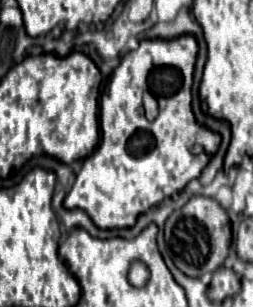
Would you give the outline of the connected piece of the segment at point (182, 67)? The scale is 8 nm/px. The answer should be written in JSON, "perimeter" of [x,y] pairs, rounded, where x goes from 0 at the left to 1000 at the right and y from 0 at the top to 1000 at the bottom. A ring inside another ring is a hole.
{"perimeter":[[[711,117],[688,130],[561,130],[538,163],[506,169],[482,189],[395,313],[395,463],[379,489],[332,521],[324,554],[300,567],[300,593],[285,599],[253,651],[261,678],[332,684],[372,717],[372,730],[387,730],[387,743],[514,743],[538,730],[538,710],[585,678],[617,671],[672,632],[711,625],[751,586],[791,573],[798,547],[862,489],[870,443],[798,417],[759,371],[751,274],[767,248],[775,176],[775,124]],[[569,300],[593,300],[632,339],[632,371],[601,397],[569,378]],[[767,469],[791,469],[806,489],[767,495]]]}

